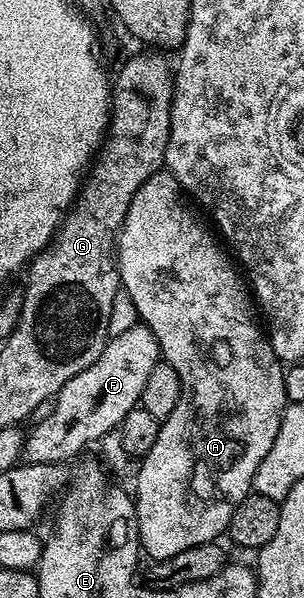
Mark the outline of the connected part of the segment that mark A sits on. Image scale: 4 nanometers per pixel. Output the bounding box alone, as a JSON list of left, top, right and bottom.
[117,170,288,561]

